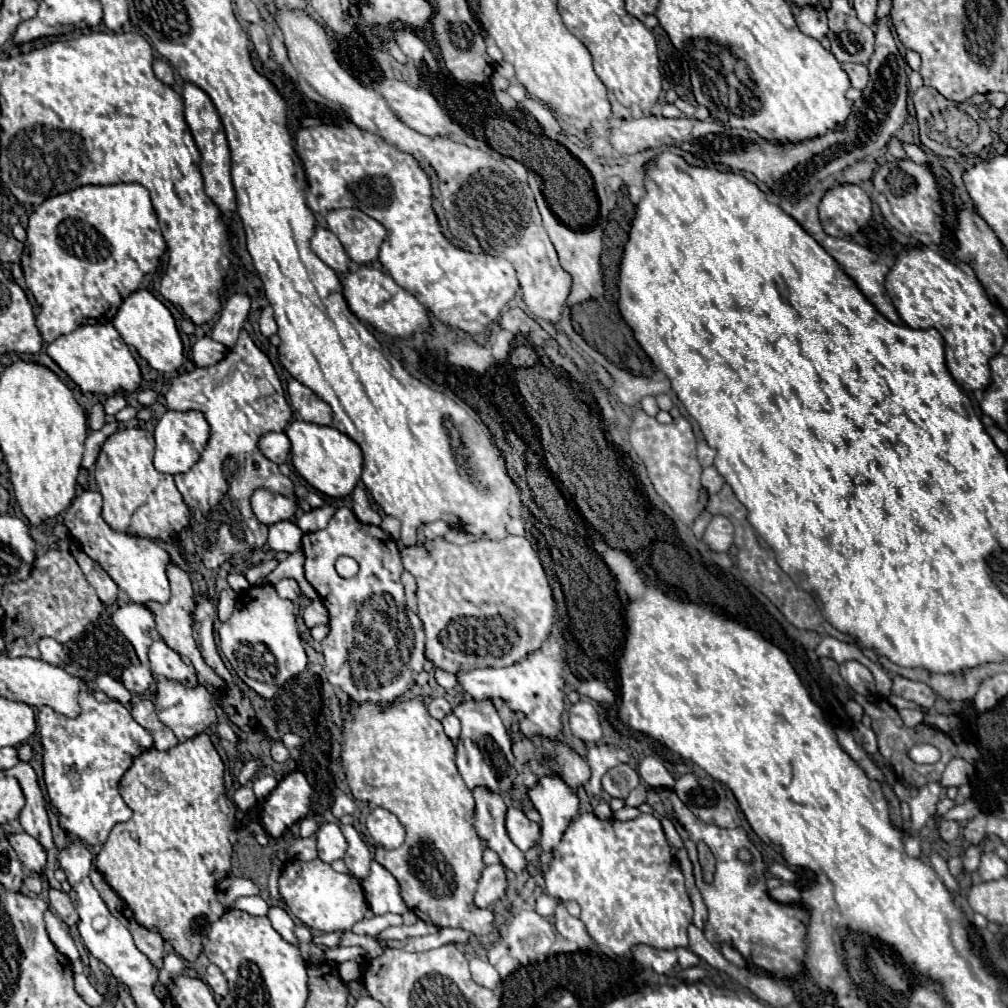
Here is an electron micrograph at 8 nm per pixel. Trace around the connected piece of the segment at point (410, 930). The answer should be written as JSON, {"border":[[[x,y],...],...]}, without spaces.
{"border":[[[400,925],[400,927],[388,927],[386,931],[382,931],[378,937],[382,939],[406,939],[410,935],[418,933],[418,927],[406,927],[406,925]]]}

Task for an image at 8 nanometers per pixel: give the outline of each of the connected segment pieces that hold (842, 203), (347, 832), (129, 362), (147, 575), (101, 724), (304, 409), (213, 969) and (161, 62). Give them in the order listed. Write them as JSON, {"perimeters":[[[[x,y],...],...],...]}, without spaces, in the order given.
{"perimeters":[[[[842,183],[824,193],[818,211],[828,235],[848,237],[868,223],[872,217],[872,201],[858,185]]],[[[340,825],[340,831],[348,841],[348,851],[346,851],[344,863],[350,869],[350,873],[362,881],[370,873],[370,861],[372,861],[370,851],[352,825]]],[[[112,323],[106,325],[82,325],[74,333],[58,337],[54,343],[48,345],[48,355],[66,371],[72,381],[84,393],[102,393],[102,395],[116,395],[116,393],[132,393],[138,389],[142,375],[136,359],[132,357],[128,345],[116,331]]],[[[84,491],[72,501],[72,505],[64,513],[64,527],[82,549],[86,549],[88,553],[96,553],[94,557],[102,557],[96,559],[96,563],[118,585],[118,599],[122,603],[166,603],[170,599],[170,585],[166,577],[166,567],[172,563],[170,555],[150,539],[112,531],[102,519],[102,495],[98,491]]],[[[88,691],[82,695],[82,713],[76,719],[68,719],[50,707],[40,707],[36,723],[44,747],[42,769],[48,797],[60,813],[60,827],[72,839],[86,845],[102,845],[116,823],[132,817],[132,809],[120,797],[118,783],[132,761],[154,747],[154,741],[122,703],[98,703]]],[[[300,381],[288,383],[288,397],[294,409],[302,415],[304,421],[318,423],[318,425],[330,425],[332,423],[332,409],[326,401],[322,401],[312,389],[302,385]]],[[[216,965],[208,967],[208,971],[206,971],[206,983],[214,989],[216,995],[226,995],[228,993],[228,981],[226,981],[224,973]]],[[[156,59],[156,61],[154,61],[154,73],[156,73],[156,77],[158,77],[162,83],[172,85],[172,81],[174,81],[174,77],[172,77],[172,65],[170,65],[166,59]]]]}

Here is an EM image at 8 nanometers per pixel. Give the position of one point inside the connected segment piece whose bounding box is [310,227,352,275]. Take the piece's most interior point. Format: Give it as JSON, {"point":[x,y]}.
{"point":[325,244]}

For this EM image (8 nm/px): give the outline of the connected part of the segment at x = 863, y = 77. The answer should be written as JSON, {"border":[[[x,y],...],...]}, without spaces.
{"border":[[[842,63],[842,69],[848,73],[850,83],[854,89],[864,89],[868,83],[868,69],[864,65],[856,65],[856,63]]]}

